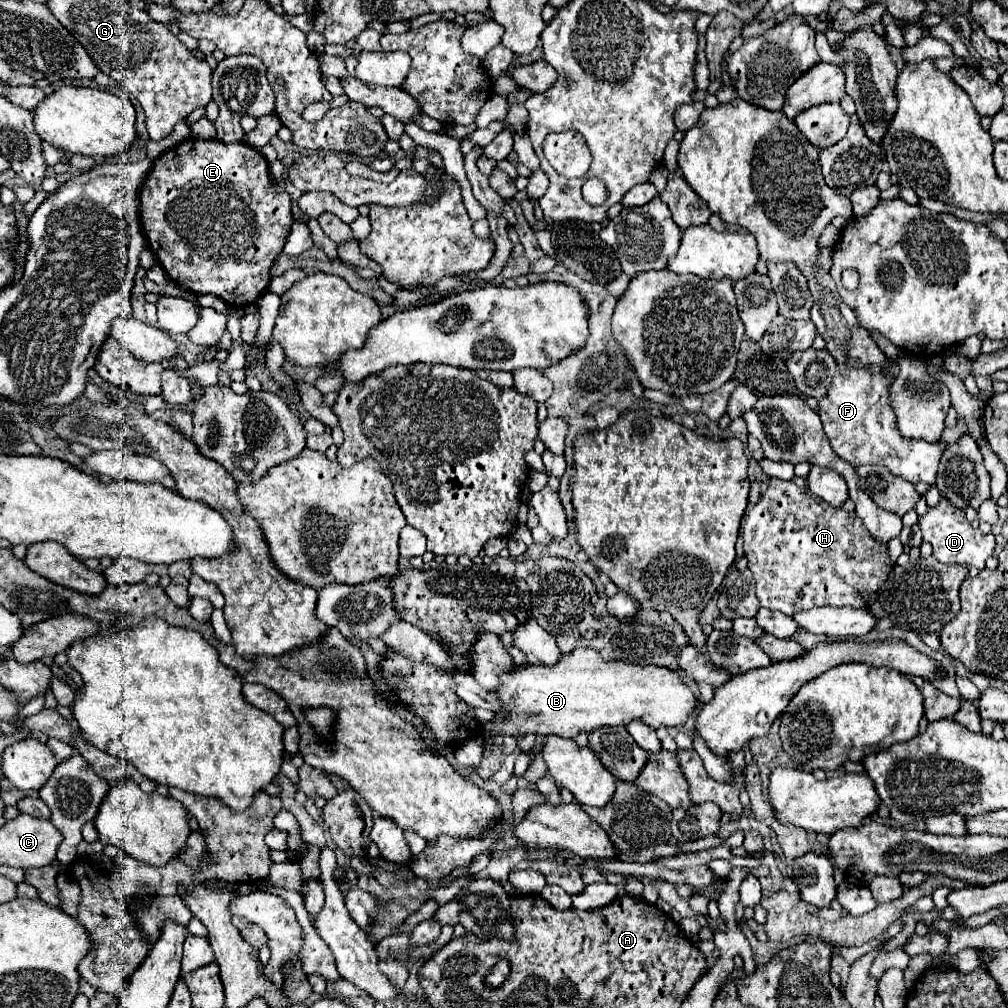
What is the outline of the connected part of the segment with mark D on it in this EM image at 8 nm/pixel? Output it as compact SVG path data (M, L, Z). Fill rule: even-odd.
M940 499L940 503L936 507L930 507L920 519L918 525L924 533L924 541L928 541L934 547L934 557L944 563L958 563L958 565L974 565L980 571L984 569L984 561L994 553L996 549L996 539L994 533L982 533L980 529L972 527L970 521L966 519L964 511L960 507L952 507L952 503L948 503L948 499Z

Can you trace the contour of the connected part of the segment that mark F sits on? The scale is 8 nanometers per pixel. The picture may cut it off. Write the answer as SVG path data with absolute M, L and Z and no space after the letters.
M840 367L832 379L828 395L820 399L818 415L824 425L824 433L832 443L832 449L838 457L848 461L850 465L882 465L894 475L910 481L910 483L936 483L938 461L944 453L942 443L926 443L916 439L904 439L896 429L896 417L892 413L888 401L888 387L892 379L888 379L880 367L870 369L850 369Z

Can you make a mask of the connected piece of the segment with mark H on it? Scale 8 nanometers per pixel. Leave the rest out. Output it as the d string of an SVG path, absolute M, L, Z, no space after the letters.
M776 477L770 479L770 485L760 501L748 511L748 517L742 525L742 537L748 569L756 581L756 595L760 605L766 609L782 611L786 615L822 605L864 607L868 597L888 579L892 571L886 545L868 535L856 513L848 513L842 507L832 507L822 499L816 499L806 487L798 487L794 481Z

